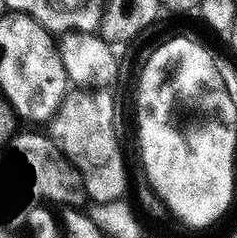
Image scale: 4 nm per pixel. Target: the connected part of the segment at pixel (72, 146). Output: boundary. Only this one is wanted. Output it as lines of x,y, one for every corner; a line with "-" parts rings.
70,91
48,123
48,136
82,173
86,196
91,202
108,203
126,194
126,161
114,130
114,101
106,91

